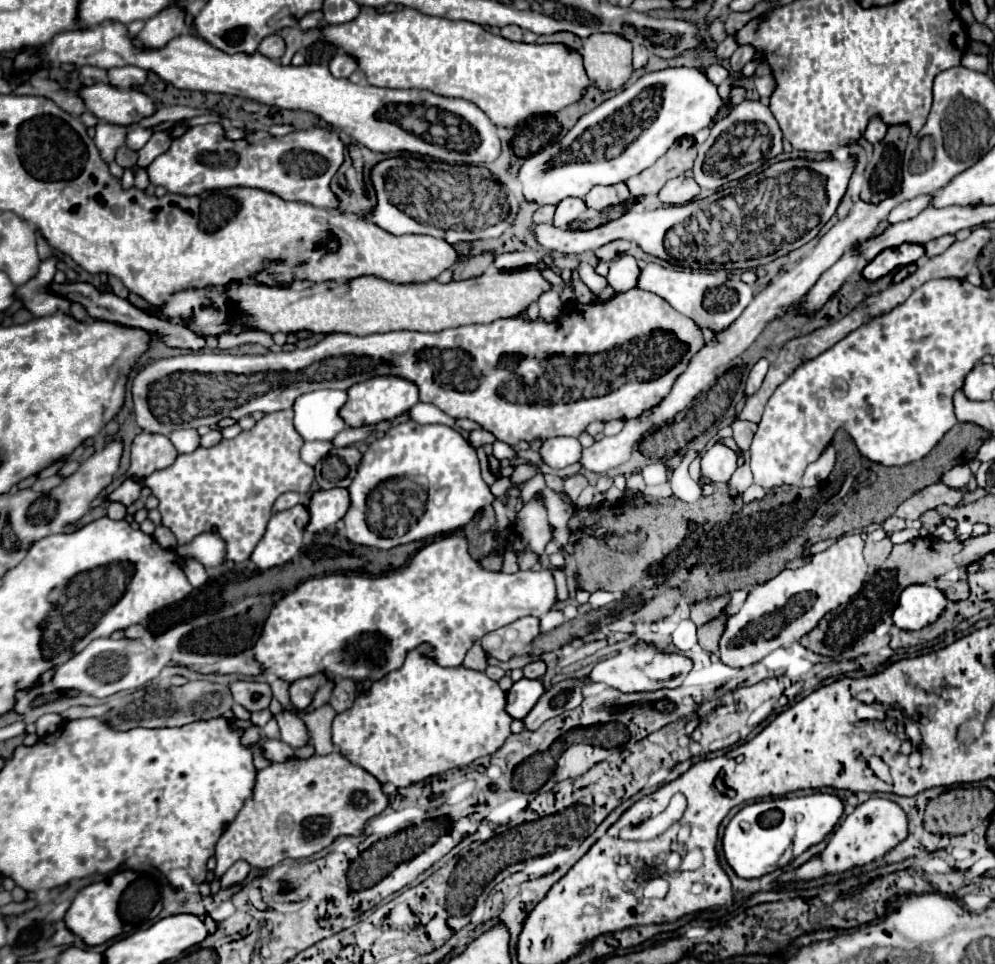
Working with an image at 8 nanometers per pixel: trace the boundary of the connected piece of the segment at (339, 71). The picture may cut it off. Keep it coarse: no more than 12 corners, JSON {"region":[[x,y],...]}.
{"region":[[336,53],[330,61],[334,77],[350,77],[356,61],[346,53]]}

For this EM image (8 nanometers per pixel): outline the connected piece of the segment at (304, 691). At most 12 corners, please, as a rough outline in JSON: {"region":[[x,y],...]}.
{"region":[[302,677],[290,683],[296,709],[308,707],[324,677]]}

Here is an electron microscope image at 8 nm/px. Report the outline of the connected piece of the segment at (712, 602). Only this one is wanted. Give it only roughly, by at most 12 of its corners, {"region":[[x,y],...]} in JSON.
{"region":[[726,597],[692,605],[692,621],[704,625],[718,617]]}

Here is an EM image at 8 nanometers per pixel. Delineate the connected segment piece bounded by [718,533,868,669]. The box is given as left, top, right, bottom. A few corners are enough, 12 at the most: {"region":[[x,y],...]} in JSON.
{"region":[[858,533],[748,593],[720,661],[758,663],[860,591]]}

